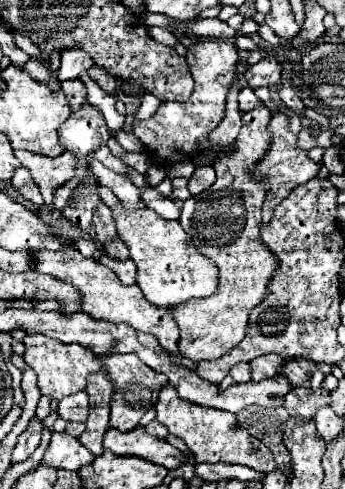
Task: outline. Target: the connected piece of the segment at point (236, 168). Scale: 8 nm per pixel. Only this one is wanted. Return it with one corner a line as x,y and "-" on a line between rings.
259,105
257,109
243,113
243,117
241,117
243,129
241,129
239,137
235,139
233,153
225,153
225,157
215,159
215,171
217,171
215,185
209,191
183,201
183,209
181,209
181,217
179,217
181,227
191,237
195,249
203,257
209,257
219,269
217,293
213,293
211,297
205,297
205,299
197,299
197,303
181,303
175,307
169,307
169,313
173,315
175,323
179,325
179,333
181,333
179,335
179,351
183,357
187,357
191,361
203,361
203,359
213,361
213,359
225,355
229,349
233,349
245,337
249,311
263,301
269,279
277,267
277,259
271,255
271,251
259,239
261,203
263,203
267,189
261,181
255,181
249,175
249,169
265,155
265,151
269,147
269,131
267,131
269,119
271,119
271,113
265,105

